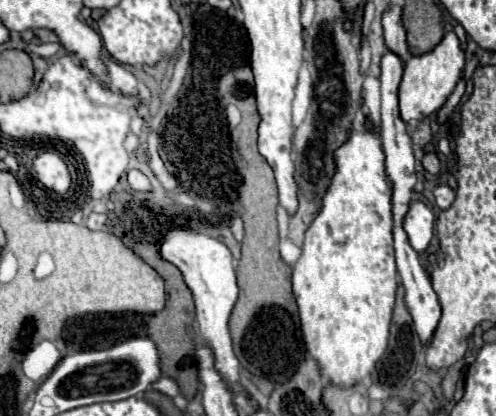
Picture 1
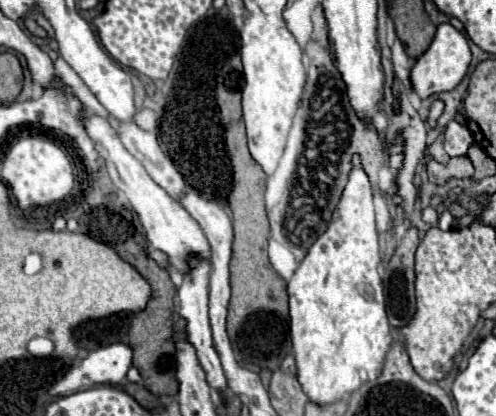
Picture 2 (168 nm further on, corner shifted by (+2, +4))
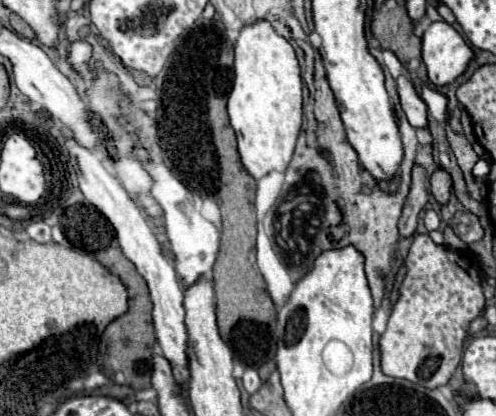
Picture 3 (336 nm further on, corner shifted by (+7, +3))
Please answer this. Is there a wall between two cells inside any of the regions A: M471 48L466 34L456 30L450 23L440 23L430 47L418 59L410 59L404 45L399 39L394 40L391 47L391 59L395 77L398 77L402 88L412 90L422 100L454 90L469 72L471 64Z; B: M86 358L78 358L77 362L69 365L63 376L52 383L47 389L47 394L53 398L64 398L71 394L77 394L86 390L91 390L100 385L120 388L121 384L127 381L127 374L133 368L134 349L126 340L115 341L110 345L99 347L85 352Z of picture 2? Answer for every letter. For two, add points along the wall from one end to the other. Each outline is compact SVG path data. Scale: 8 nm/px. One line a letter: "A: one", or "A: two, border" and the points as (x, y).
A: two, border (414, 60), (408, 77), (411, 89)
B: one

